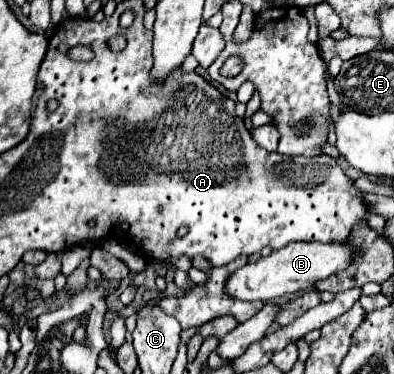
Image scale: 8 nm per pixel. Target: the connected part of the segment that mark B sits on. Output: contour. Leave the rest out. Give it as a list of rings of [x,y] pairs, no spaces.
[[[289,243],[277,251],[273,251],[269,257],[261,257],[257,263],[245,265],[233,273],[227,281],[227,293],[237,299],[245,301],[273,301],[291,293],[313,289],[317,281],[327,279],[329,275],[335,275],[343,269],[347,269],[353,259],[357,257],[357,251],[349,247],[347,243],[341,245],[313,245],[313,243]]]

